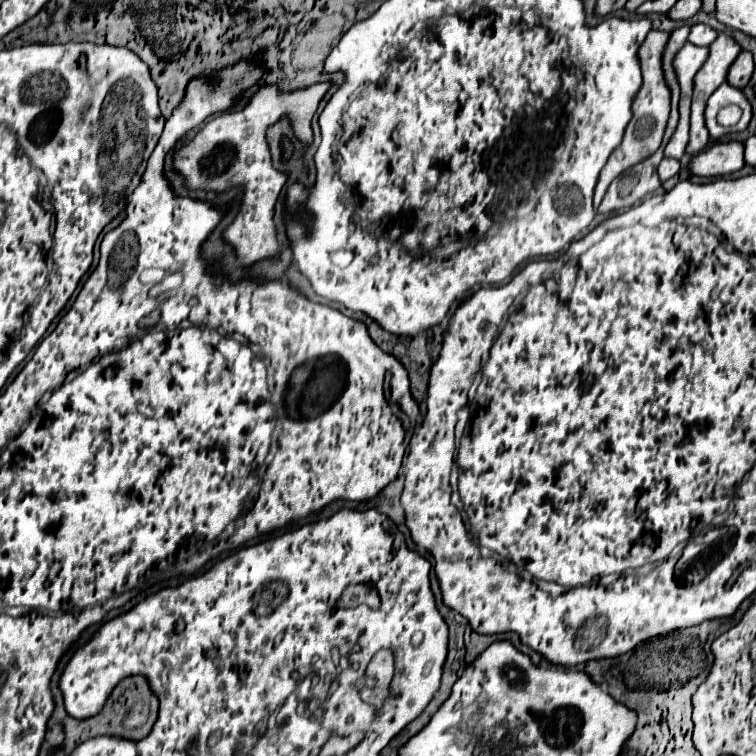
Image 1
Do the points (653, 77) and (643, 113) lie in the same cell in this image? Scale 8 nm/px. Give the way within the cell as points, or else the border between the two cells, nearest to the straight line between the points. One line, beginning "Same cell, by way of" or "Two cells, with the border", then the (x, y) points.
Same cell, by way of (642, 101)

